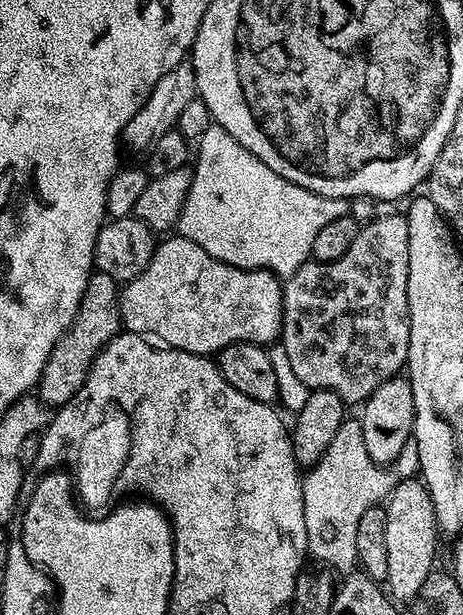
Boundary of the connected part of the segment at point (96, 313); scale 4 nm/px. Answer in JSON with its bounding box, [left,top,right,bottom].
[37,273,121,409]

